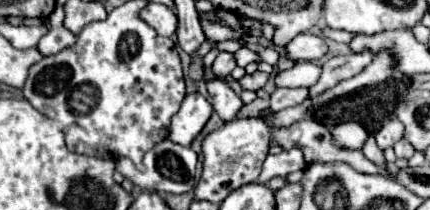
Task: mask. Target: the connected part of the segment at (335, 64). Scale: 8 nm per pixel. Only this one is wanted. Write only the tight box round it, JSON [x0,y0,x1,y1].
[309,51,373,97]

